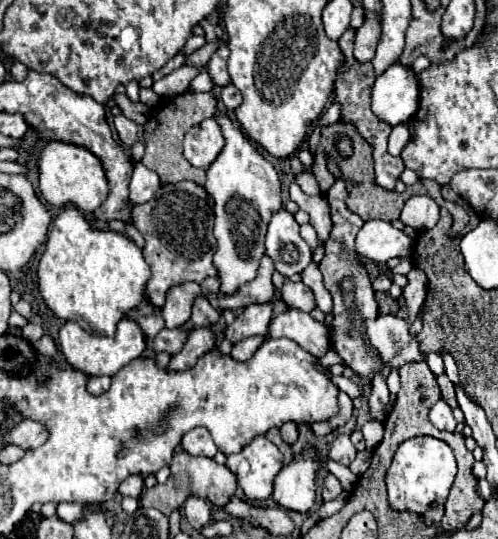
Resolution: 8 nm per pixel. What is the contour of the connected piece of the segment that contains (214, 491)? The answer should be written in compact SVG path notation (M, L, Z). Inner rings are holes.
M186 451L174 453L174 459L170 463L170 471L172 473L170 473L170 477L166 479L164 485L154 485L146 491L144 497L140 497L142 507L154 507L154 509L162 511L164 515L170 515L172 509L182 507L184 501L192 495L206 499L212 505L222 507L230 501L230 497L234 495L234 491L238 487L234 473L226 465L218 465L214 459L208 459L208 457L192 457Z

